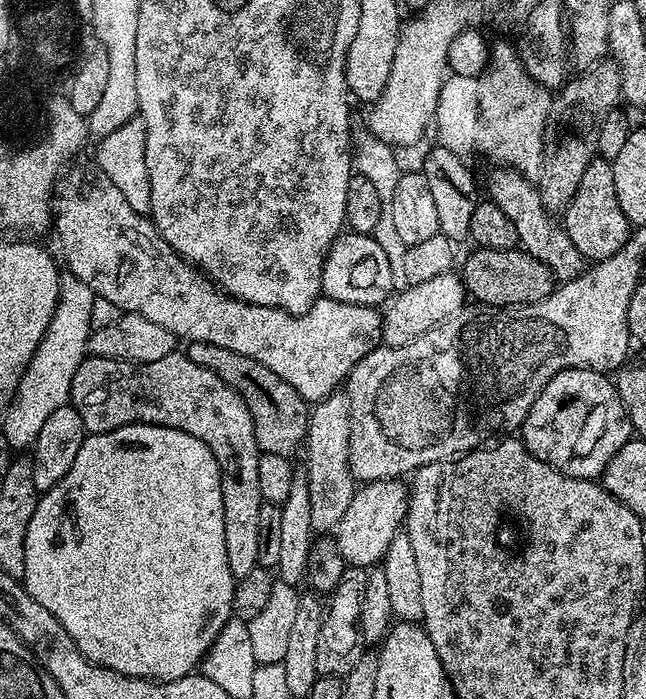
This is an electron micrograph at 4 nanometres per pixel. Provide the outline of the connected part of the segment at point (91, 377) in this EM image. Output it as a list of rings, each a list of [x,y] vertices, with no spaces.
[[[180,350],[166,354],[166,358],[158,358],[158,362],[145,364],[88,354],[78,370],[74,370],[70,403],[74,410],[78,410],[78,418],[82,418],[85,433],[88,434],[118,430],[127,424],[157,424],[198,438],[198,442],[206,445],[218,462],[222,482],[222,514],[226,526],[226,562],[230,566],[230,574],[241,580],[258,566],[258,514],[266,503],[258,486],[261,451],[254,438],[254,422],[250,418],[250,410],[246,410],[246,402],[233,388],[226,386],[218,374],[198,366],[198,362],[190,362],[188,355]]]

